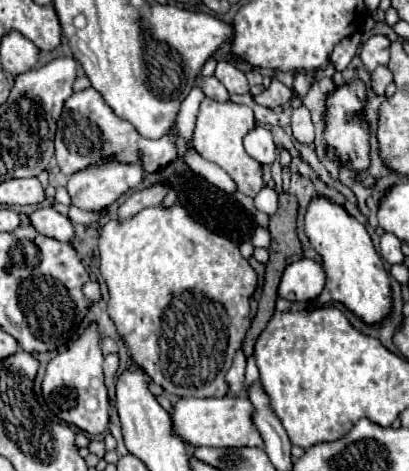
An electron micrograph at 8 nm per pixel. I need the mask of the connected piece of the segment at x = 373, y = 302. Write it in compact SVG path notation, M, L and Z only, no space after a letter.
M317 196L307 208L305 232L315 250L321 254L321 262L327 274L325 288L315 300L317 306L323 306L327 302L341 302L369 326L385 322L393 310L389 274L385 272L365 226L353 220L341 206Z

